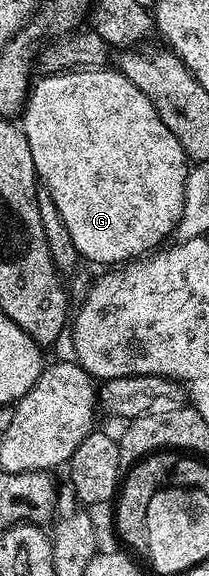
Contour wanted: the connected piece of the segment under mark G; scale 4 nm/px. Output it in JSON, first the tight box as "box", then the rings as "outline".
{"box":[21,69,189,265],"outline":[[[76,69],[57,72],[53,75],[44,74],[30,88],[25,106],[22,108],[21,126],[29,141],[29,153],[33,153],[35,174],[42,186],[50,191],[53,205],[57,205],[57,213],[61,213],[61,221],[65,221],[65,229],[73,237],[73,245],[84,260],[91,263],[111,263],[107,265],[123,265],[128,261],[138,260],[148,253],[154,252],[169,235],[176,230],[182,207],[185,205],[186,179],[189,170],[187,154],[181,149],[181,141],[161,121],[157,109],[153,109],[153,101],[129,81],[118,69]]]}

